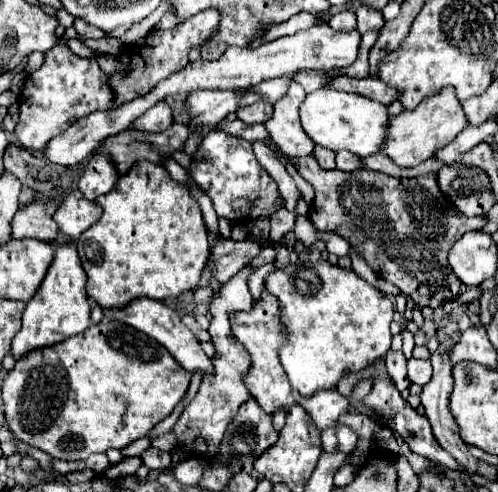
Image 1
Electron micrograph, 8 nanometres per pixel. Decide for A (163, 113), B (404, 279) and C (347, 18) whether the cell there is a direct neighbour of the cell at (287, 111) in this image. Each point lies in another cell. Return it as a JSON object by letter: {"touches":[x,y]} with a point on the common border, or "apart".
{"A":"apart","B":{"touches":[301,157]},"C":"apart"}

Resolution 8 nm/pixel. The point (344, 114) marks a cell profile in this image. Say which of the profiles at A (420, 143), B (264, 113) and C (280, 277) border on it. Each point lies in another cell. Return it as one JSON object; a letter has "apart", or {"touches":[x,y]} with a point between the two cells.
{"A":{"touches":[385,134]},"B":"apart","C":"apart"}

